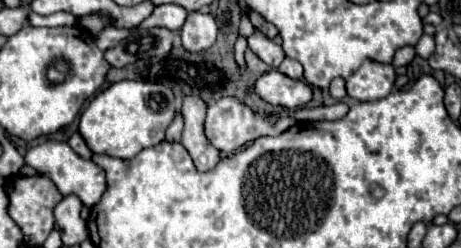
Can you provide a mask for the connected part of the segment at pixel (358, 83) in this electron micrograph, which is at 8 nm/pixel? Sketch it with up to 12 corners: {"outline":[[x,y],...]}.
{"outline":[[364,61],[346,79],[356,101],[384,99],[394,67]]}

